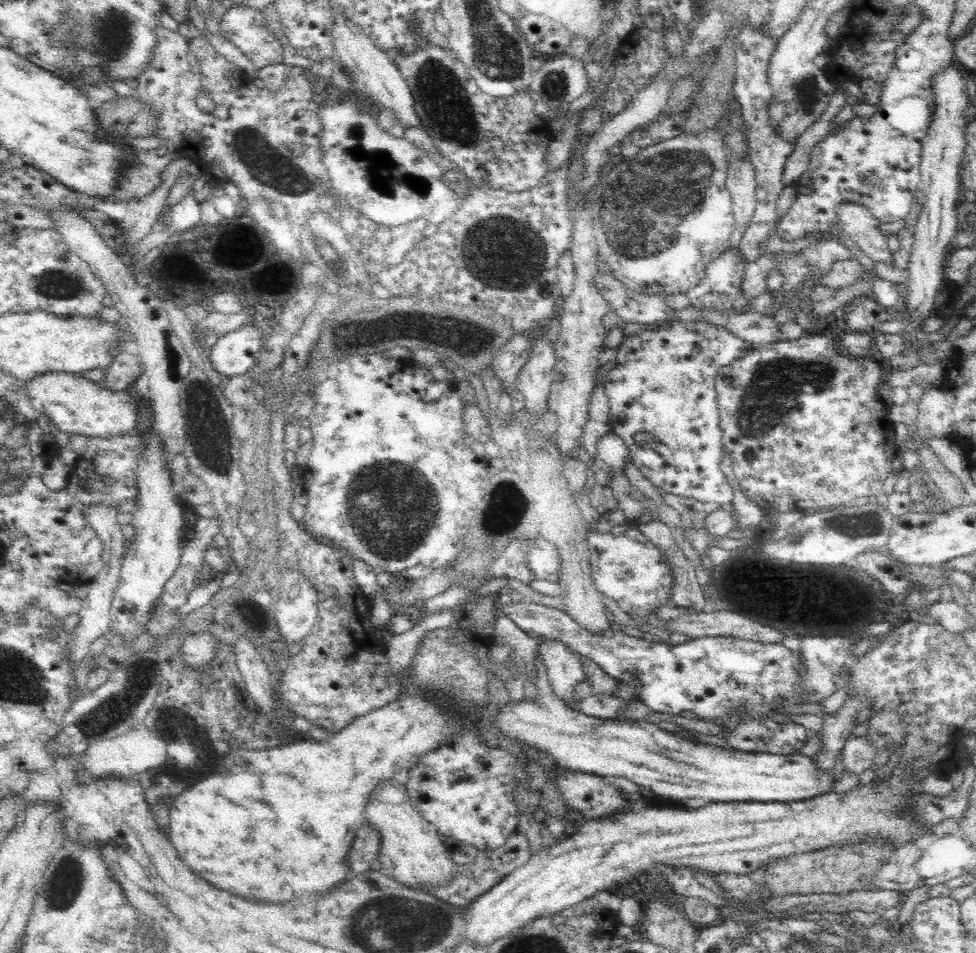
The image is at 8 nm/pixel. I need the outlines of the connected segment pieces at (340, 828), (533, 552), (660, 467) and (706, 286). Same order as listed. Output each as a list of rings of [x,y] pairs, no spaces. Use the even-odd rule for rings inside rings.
[[[408,690],[402,693],[395,701],[389,702],[382,708],[367,712],[364,716],[354,720],[352,724],[346,726],[337,732],[331,734],[326,741],[300,741],[286,742],[280,746],[262,749],[258,751],[250,751],[249,759],[238,761],[238,768],[234,768],[234,772],[230,772],[228,776],[220,776],[214,774],[208,780],[198,782],[196,786],[192,786],[190,790],[182,792],[174,806],[172,806],[172,818],[170,818],[170,840],[174,844],[174,848],[178,850],[182,862],[200,878],[204,878],[206,882],[210,882],[212,886],[230,892],[232,896],[240,896],[246,900],[266,900],[270,904],[284,904],[290,902],[292,896],[300,896],[300,894],[318,894],[318,892],[328,892],[334,886],[338,888],[342,882],[351,876],[349,870],[349,854],[352,844],[358,830],[366,823],[365,808],[369,801],[369,794],[382,781],[392,780],[394,776],[402,770],[411,770],[418,765],[418,760],[423,754],[438,748],[440,744],[444,744],[450,736],[454,736],[456,732],[462,730],[462,724],[466,724],[468,719],[462,719],[454,713],[440,713],[438,707],[434,703],[428,703],[420,693],[414,690]]]
[[[533,538],[528,541],[528,550],[526,550],[526,565],[528,569],[534,574],[534,578],[538,580],[548,580],[550,582],[557,582],[558,576],[558,551],[553,544],[541,540],[540,538]]]
[[[668,320],[661,322],[659,325],[652,327],[640,327],[640,328],[629,328],[628,332],[622,343],[619,344],[618,348],[611,353],[616,359],[617,366],[612,368],[606,380],[604,380],[603,390],[608,397],[610,404],[610,427],[611,432],[616,433],[625,442],[628,450],[631,451],[633,456],[633,464],[642,472],[644,477],[648,479],[652,485],[662,489],[665,494],[677,495],[680,497],[692,497],[705,504],[731,504],[733,493],[732,488],[728,486],[727,476],[730,475],[727,469],[727,452],[723,448],[721,441],[722,431],[719,428],[719,413],[717,410],[717,400],[715,392],[715,377],[720,368],[731,364],[734,360],[747,354],[748,351],[752,350],[750,344],[744,343],[740,338],[733,336],[732,333],[725,331],[722,328],[714,327],[712,324],[704,323],[704,321],[696,322],[684,322],[679,320]],[[638,433],[646,433],[648,440],[644,444],[638,444],[633,442],[634,435]]]
[[[736,245],[730,246],[707,266],[702,280],[687,292],[691,304],[698,308],[744,313],[747,300],[738,288],[746,265]]]

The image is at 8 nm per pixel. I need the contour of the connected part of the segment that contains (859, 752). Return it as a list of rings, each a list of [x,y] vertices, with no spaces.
[[[850,737],[840,752],[844,773],[860,776],[870,766],[877,754],[866,737]]]

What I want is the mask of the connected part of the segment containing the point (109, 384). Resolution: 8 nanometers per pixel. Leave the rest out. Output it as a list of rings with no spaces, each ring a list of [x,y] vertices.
[[[122,351],[105,371],[106,379],[101,382],[101,386],[112,391],[126,390],[131,384],[143,381],[141,372],[139,358]]]

